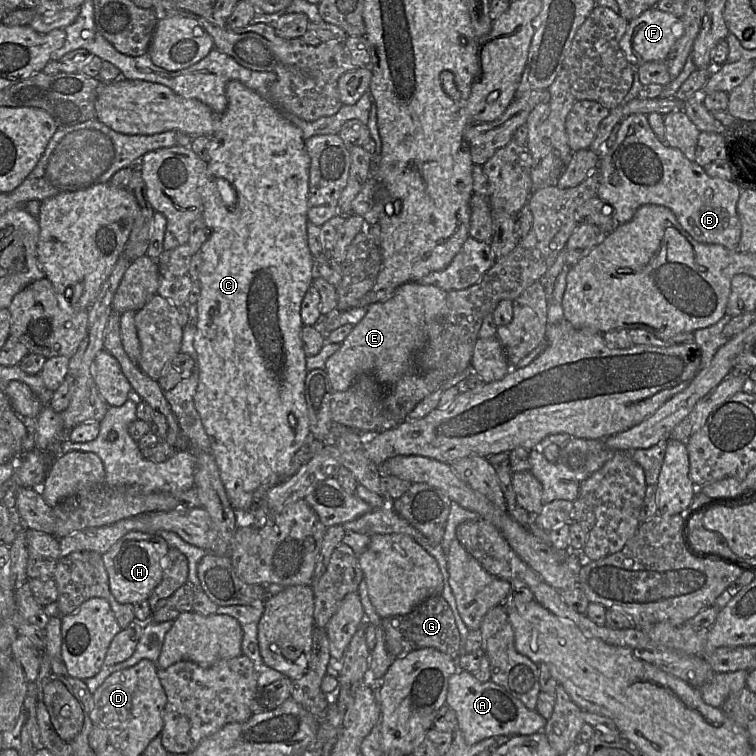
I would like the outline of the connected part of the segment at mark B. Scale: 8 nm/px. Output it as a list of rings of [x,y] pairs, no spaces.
[[[638,113],[624,117],[616,141],[611,147],[605,147],[599,155],[601,184],[598,198],[611,205],[615,212],[616,225],[630,222],[636,210],[642,205],[660,205],[669,208],[682,228],[696,241],[722,245],[732,251],[738,250],[742,227],[737,213],[737,203],[742,192],[741,187],[733,181],[710,177],[703,167],[695,161],[688,160],[680,150],[661,142],[653,132],[647,115]]]

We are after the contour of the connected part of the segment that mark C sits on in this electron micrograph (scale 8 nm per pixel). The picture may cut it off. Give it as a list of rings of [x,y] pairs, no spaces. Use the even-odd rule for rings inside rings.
[[[231,80],[226,85],[226,96],[228,99],[228,106],[225,112],[223,112],[219,118],[218,118],[218,130],[214,132],[214,134],[210,137],[210,154],[209,154],[209,161],[207,162],[207,172],[204,176],[204,178],[201,179],[199,182],[199,191],[202,198],[202,204],[203,204],[203,212],[202,216],[204,217],[205,223],[207,225],[207,228],[209,230],[209,236],[207,240],[204,242],[204,244],[201,247],[201,254],[202,254],[202,267],[200,272],[200,282],[201,282],[201,294],[199,297],[199,300],[197,302],[198,307],[198,324],[197,324],[197,333],[195,335],[194,339],[194,347],[196,349],[197,355],[198,355],[198,362],[199,362],[199,380],[198,380],[198,386],[196,389],[196,393],[194,396],[194,405],[197,410],[197,412],[200,415],[203,427],[208,435],[211,449],[212,449],[212,455],[214,456],[214,459],[216,461],[216,464],[219,468],[220,477],[224,484],[226,493],[228,495],[229,501],[232,505],[232,507],[236,511],[248,511],[252,504],[253,504],[253,494],[254,491],[264,482],[268,482],[268,479],[272,476],[283,476],[284,472],[287,471],[287,468],[289,467],[291,463],[291,459],[293,455],[300,449],[300,447],[304,444],[304,442],[309,438],[310,436],[310,428],[309,428],[309,417],[308,417],[308,409],[305,399],[305,379],[307,376],[307,367],[306,367],[306,354],[303,350],[303,342],[301,338],[301,332],[302,328],[304,326],[304,323],[302,321],[301,317],[301,305],[303,302],[303,299],[309,289],[309,287],[313,284],[313,280],[320,276],[317,274],[317,270],[315,268],[315,259],[309,249],[308,245],[308,233],[307,233],[307,224],[308,224],[308,191],[309,191],[309,176],[310,176],[310,166],[311,166],[311,159],[307,152],[306,145],[305,145],[305,139],[303,138],[303,132],[302,130],[288,121],[286,118],[284,118],[280,111],[269,101],[262,98],[257,92],[254,90],[246,87],[244,84],[242,84],[238,80]],[[218,178],[224,178],[229,183],[231,183],[236,191],[238,200],[234,206],[226,205],[222,199],[222,196],[220,194],[220,191],[217,186],[217,179]]]

